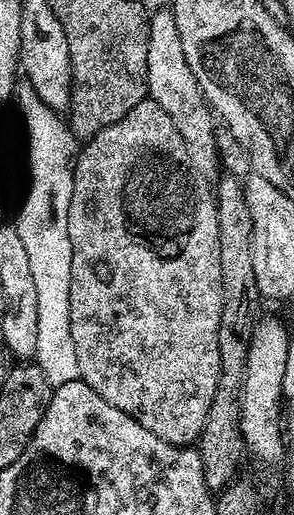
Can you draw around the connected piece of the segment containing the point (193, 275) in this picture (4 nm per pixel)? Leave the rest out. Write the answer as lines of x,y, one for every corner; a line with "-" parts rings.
147,99
136,103
136,107
132,107
132,111
128,111
128,115
124,115
124,119
112,123
112,127
104,127
104,131
89,138
83,145
86,146
83,149
81,146
77,150
76,160
73,162
72,203
68,203
68,239
72,239
72,283
68,291
68,303
70,304
68,319
72,327
72,343
76,346
76,359
80,362
80,380
88,383
88,387
92,387
92,391
96,391
96,395
100,395
100,399
104,399
104,403
112,403
112,407
124,411
124,415
136,419
140,423
140,427
148,427
148,431
152,431
152,435
164,439
169,445
193,446
204,431
204,423
208,419
208,407
212,407
212,398
216,396
216,387
220,383
220,335
218,332
220,331
220,311
222,310
222,272
220,271
220,227
216,223
218,208
214,201
214,190
211,182
203,177
192,163
192,158
188,155
187,148
184,147
184,139
180,139
180,131
176,131
176,123
172,123
172,119
168,119
164,107
160,107
152,100

